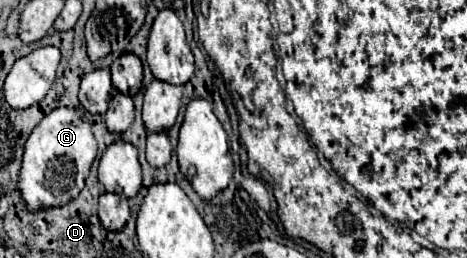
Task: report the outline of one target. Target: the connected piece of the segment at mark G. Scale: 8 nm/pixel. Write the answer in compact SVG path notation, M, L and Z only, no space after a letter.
M55 108L39 122L25 142L23 164L17 180L21 200L31 212L69 204L85 186L95 156L97 142L91 124L73 108Z

